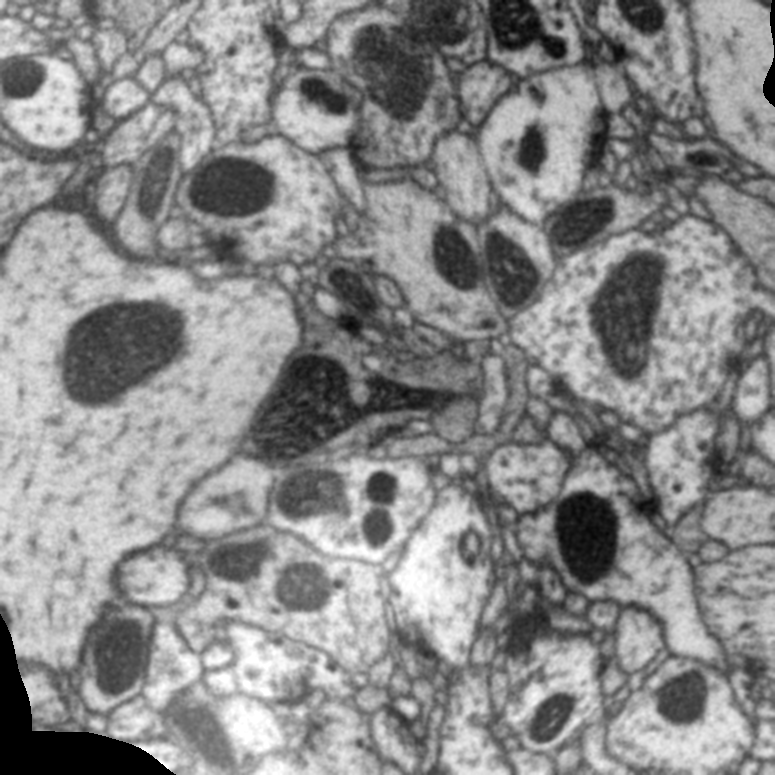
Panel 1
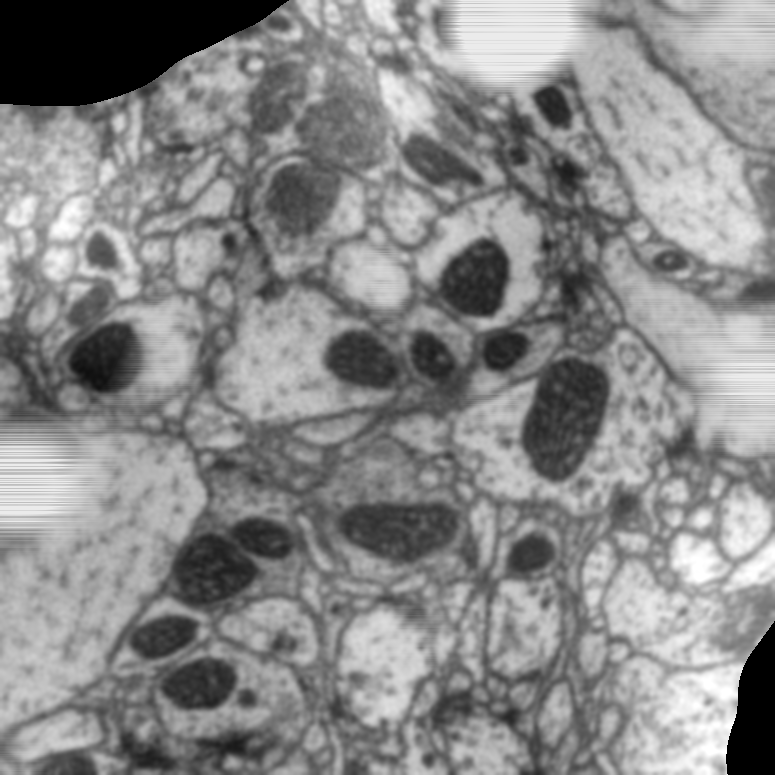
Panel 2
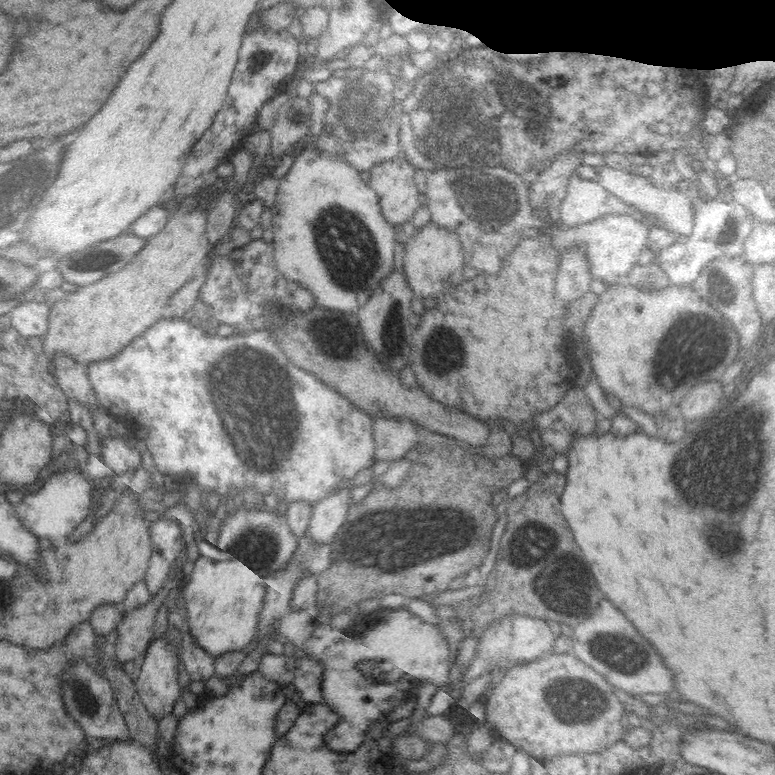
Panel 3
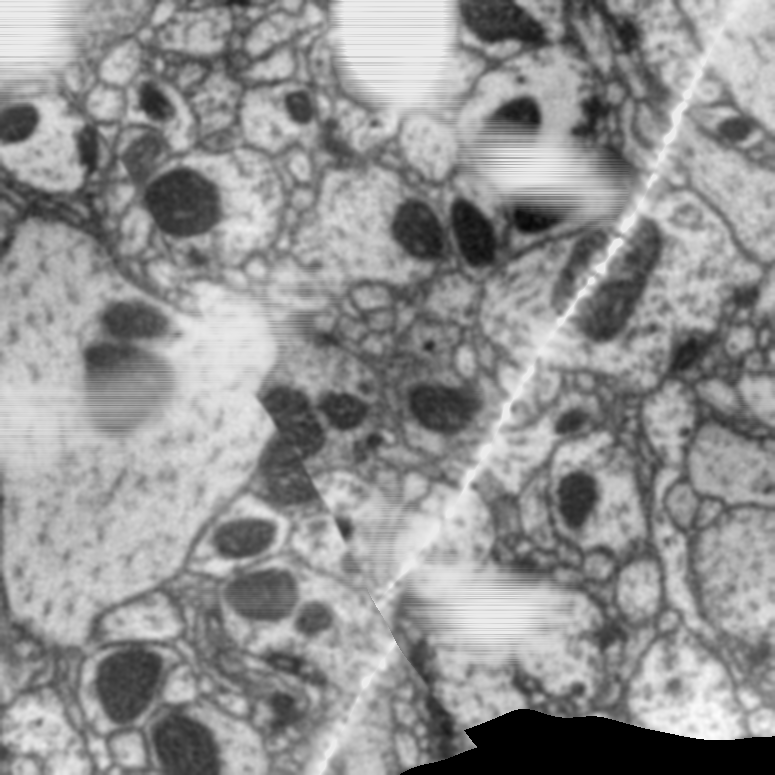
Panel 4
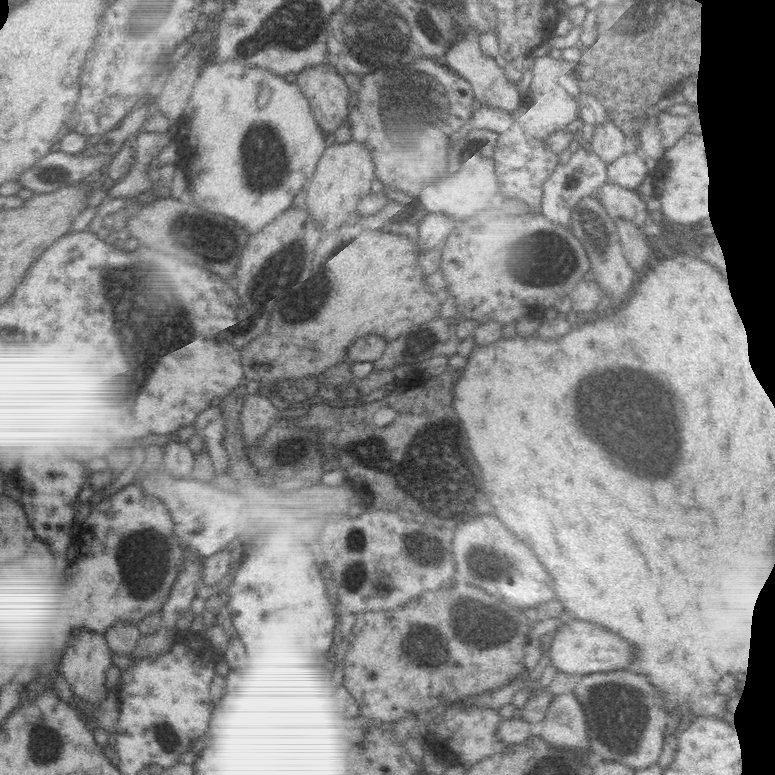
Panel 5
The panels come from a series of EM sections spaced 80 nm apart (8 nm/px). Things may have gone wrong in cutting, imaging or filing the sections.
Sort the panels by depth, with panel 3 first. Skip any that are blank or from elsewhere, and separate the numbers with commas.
3, 2, 4, 5, 1

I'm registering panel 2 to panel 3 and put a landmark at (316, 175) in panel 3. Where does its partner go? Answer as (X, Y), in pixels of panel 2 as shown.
(502, 209)

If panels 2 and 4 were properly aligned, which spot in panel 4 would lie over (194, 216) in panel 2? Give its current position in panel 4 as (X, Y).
(255, 72)

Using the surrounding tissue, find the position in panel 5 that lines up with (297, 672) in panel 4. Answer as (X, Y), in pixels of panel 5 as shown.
(436, 700)

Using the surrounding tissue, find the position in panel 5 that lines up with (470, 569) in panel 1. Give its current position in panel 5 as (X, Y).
(256, 607)

